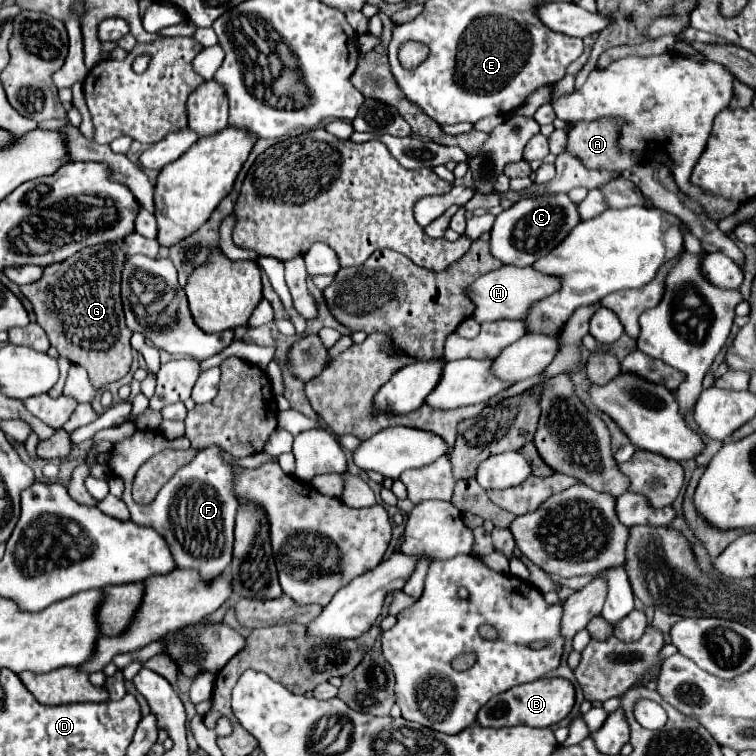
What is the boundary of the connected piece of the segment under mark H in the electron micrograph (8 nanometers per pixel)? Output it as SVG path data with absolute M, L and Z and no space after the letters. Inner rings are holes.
M502 266L494 272L480 276L474 282L474 286L468 288L468 296L476 304L472 318L480 324L482 322L494 322L494 320L520 320L522 316L526 316L530 312L530 306L534 306L534 302L538 302L538 300L542 300L542 298L546 298L558 290L560 290L560 278L558 276L542 274L542 272L534 270L532 266L528 266L528 268Z

